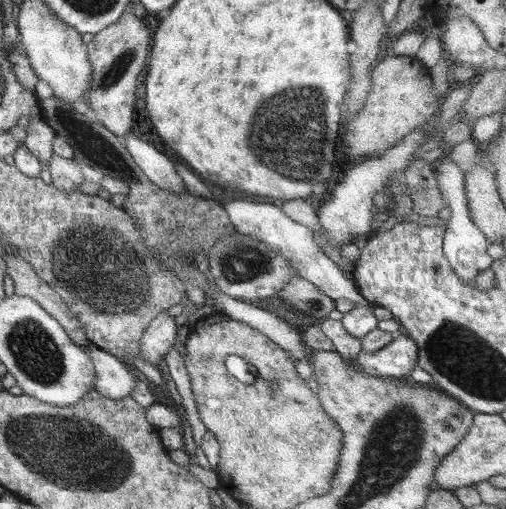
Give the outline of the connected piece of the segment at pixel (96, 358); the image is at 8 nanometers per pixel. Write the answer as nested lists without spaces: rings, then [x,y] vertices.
[[[93,343],[85,345],[84,350],[91,357],[97,373],[95,391],[111,400],[121,400],[125,396],[131,396],[131,391],[135,390],[137,378],[128,367],[128,363]]]

